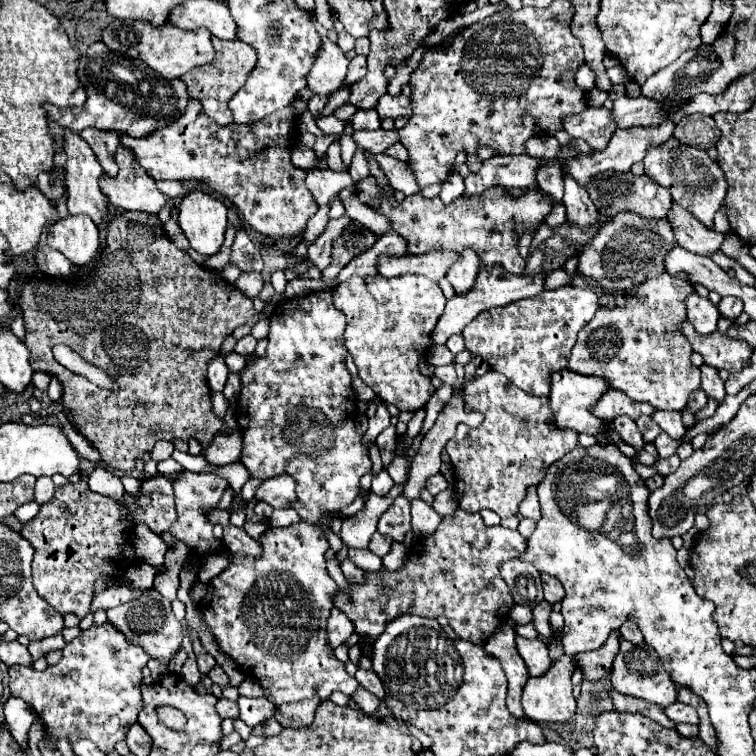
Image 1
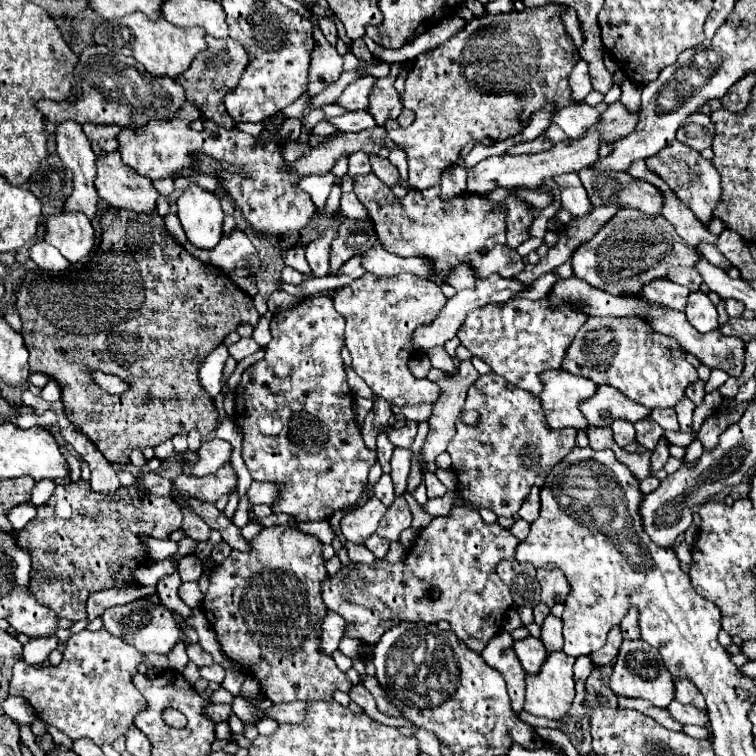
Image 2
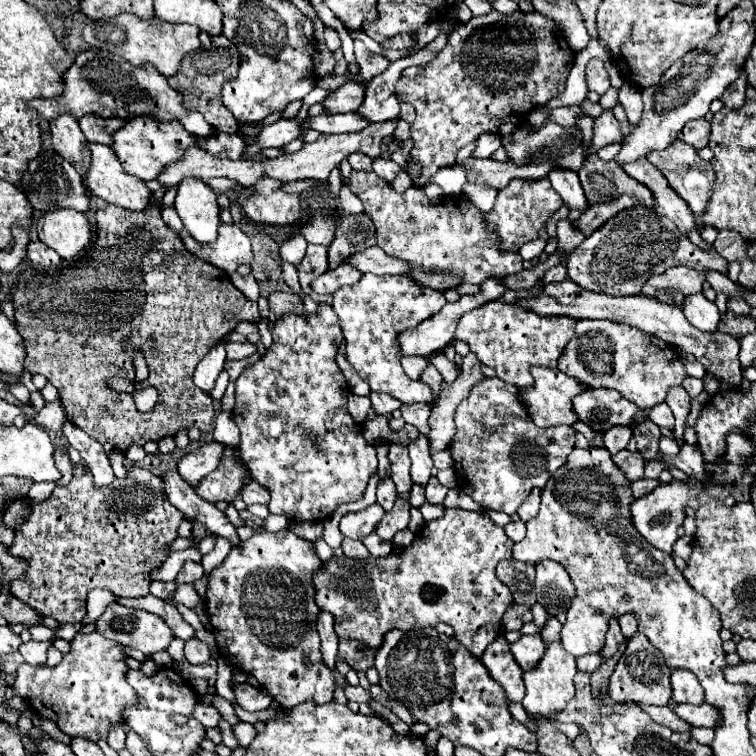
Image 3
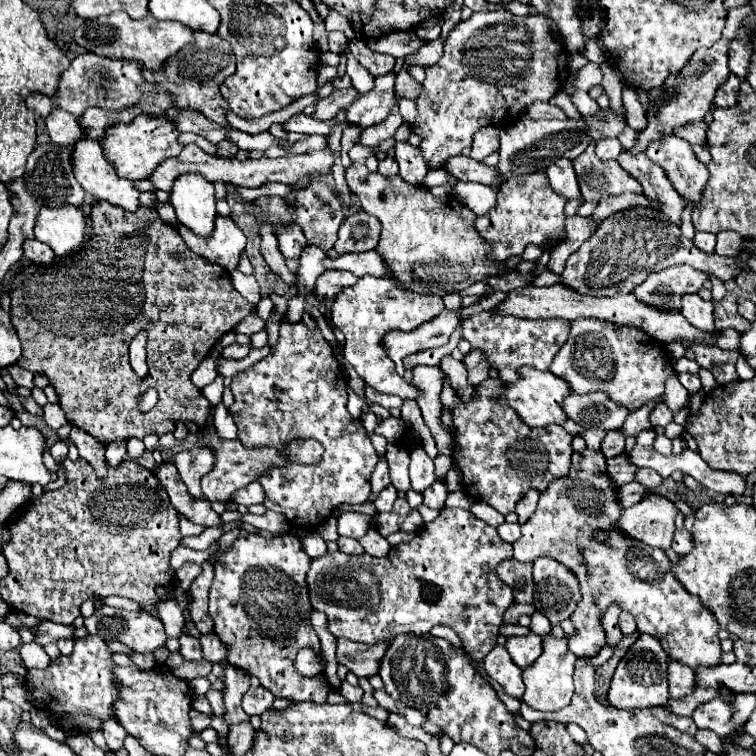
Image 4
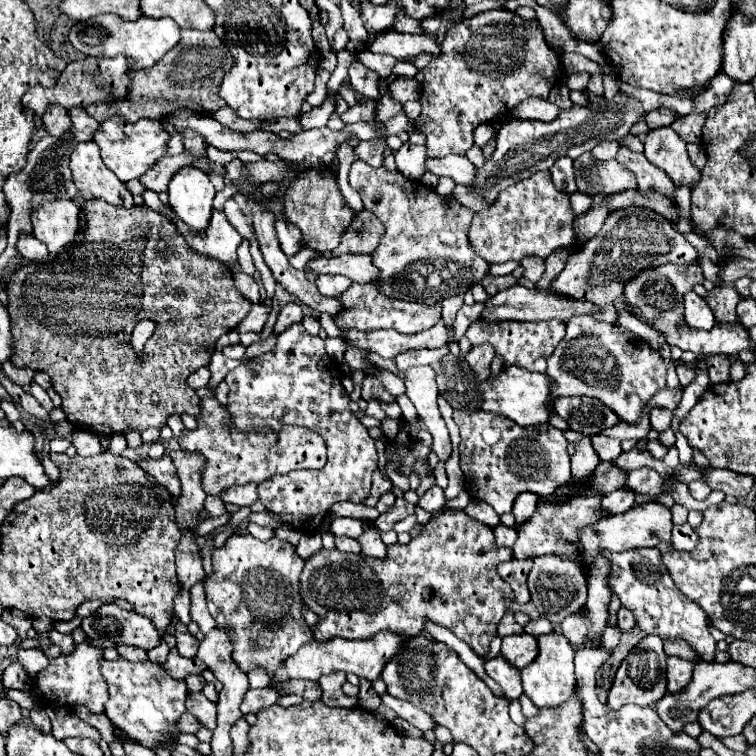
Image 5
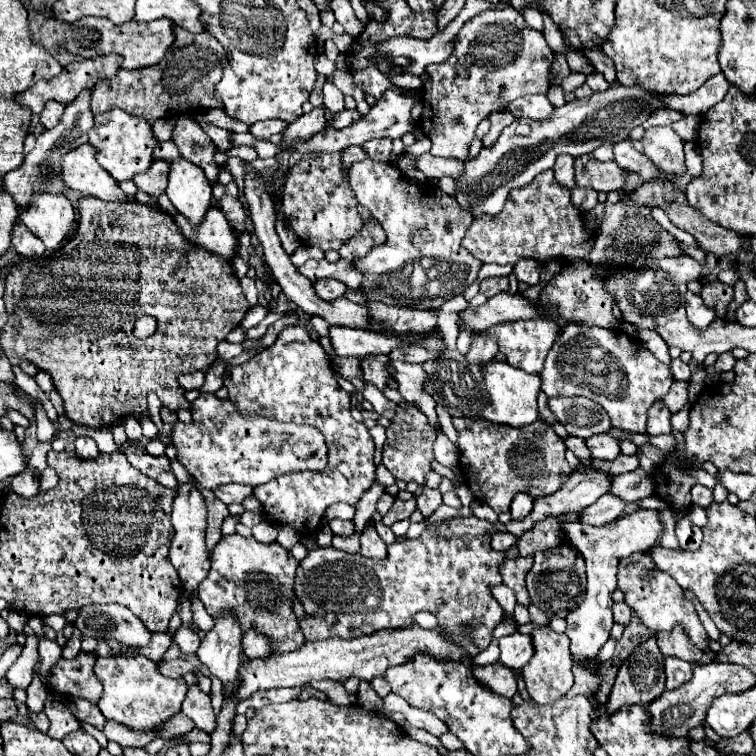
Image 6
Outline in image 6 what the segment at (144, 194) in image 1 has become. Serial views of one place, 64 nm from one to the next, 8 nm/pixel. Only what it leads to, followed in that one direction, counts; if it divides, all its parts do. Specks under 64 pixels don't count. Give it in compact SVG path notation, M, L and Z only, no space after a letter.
M82 144L70 150L62 160L62 178L70 190L80 192L82 196L96 196L106 202L124 202L128 200L126 192L120 188L120 182L114 180L96 160L96 148L92 144Z

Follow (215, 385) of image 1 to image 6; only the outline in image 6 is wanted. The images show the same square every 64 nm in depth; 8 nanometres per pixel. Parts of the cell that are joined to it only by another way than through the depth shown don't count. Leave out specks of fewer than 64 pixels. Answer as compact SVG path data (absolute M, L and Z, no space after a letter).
M194 372L194 374L186 374L186 376L180 376L180 384L186 388L186 390L198 390L202 384L204 384L204 372Z

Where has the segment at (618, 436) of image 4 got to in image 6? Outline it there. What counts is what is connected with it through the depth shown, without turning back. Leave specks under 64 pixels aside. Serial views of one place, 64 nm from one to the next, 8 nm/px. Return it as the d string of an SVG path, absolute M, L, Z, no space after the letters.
M596 434L586 440L586 446L590 448L592 456L598 460L614 460L620 454L618 440L614 440L608 434Z

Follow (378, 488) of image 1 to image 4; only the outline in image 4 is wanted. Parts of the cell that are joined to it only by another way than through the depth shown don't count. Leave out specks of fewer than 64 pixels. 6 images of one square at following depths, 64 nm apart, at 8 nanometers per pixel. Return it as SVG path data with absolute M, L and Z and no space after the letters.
M390 484L390 486L384 488L384 492L380 492L380 496L374 500L374 506L378 508L378 512L390 512L396 496L398 496L398 494L396 494L396 488Z

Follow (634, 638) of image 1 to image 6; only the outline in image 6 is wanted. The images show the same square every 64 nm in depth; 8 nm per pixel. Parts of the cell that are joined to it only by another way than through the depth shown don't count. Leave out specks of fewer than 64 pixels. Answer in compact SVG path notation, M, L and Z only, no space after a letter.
M624 602L614 604L612 610L614 610L614 622L618 622L618 624L622 624L622 626L628 626L628 622L630 622L630 618L632 618L632 610L630 610Z

